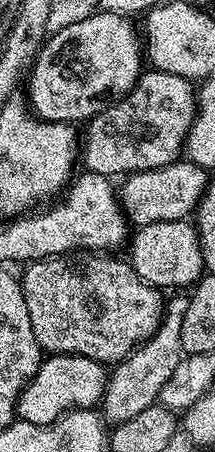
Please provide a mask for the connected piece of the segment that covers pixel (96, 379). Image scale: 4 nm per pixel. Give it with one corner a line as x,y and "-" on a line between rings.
46,355
35,378
19,394
17,416
35,426
47,426
79,408
96,409
105,394
106,365
82,356

